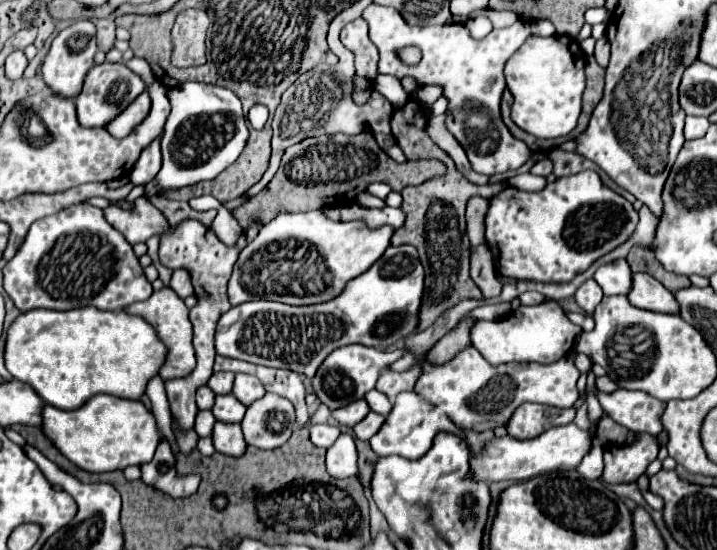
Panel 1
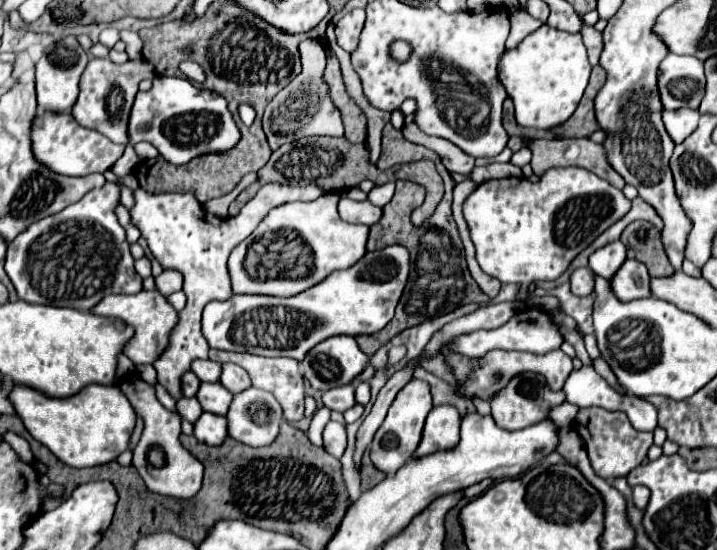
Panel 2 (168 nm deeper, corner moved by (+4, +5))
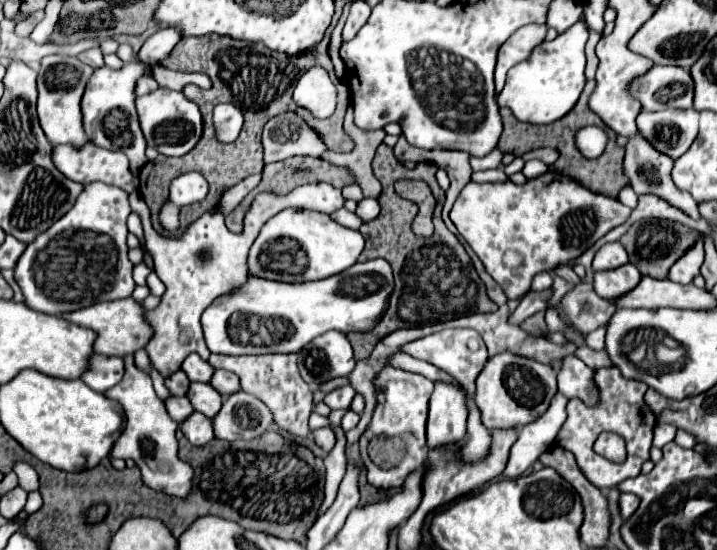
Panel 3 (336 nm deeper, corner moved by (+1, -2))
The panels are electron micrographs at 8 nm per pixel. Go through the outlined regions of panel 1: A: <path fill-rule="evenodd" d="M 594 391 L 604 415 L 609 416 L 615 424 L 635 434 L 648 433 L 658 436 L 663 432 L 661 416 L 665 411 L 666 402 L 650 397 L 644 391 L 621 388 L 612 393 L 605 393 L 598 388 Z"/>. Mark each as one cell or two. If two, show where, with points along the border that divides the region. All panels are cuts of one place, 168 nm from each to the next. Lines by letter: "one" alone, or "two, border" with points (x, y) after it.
A: one

